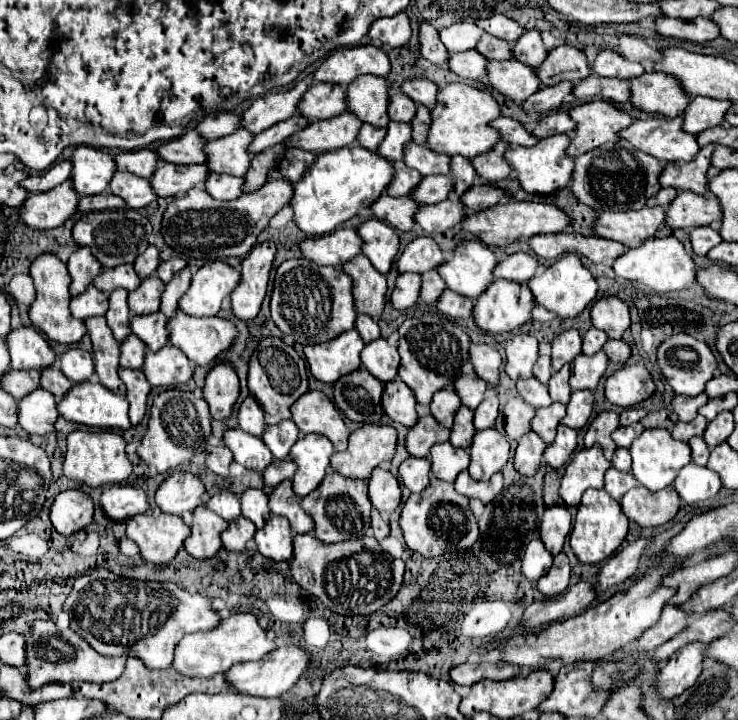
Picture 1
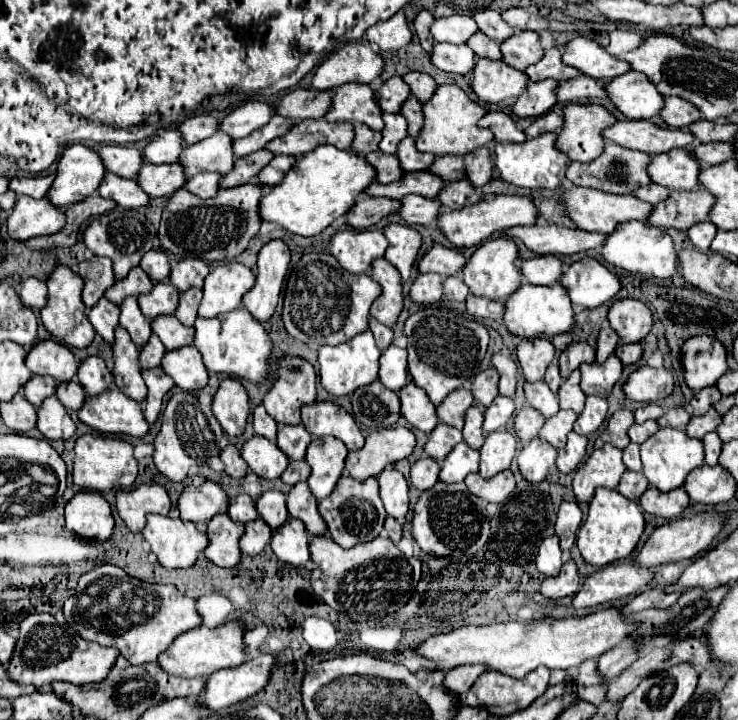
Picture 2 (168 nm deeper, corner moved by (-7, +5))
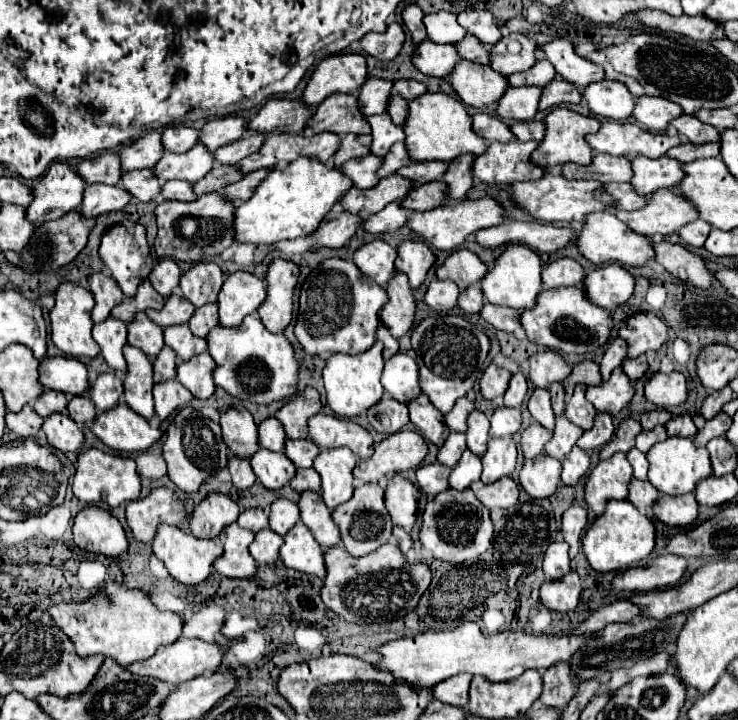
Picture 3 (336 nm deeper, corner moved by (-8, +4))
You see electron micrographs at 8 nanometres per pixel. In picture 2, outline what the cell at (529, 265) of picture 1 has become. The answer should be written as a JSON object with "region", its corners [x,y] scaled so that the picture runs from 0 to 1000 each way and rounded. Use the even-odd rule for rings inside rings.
{"region":[[[728,354],[706,363],[706,385],[711,393],[747,396],[760,382],[760,363],[752,354]]]}

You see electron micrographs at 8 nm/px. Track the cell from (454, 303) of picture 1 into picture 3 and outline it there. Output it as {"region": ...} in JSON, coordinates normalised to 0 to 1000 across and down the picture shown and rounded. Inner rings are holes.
{"region":[[[659,422],[656,428],[653,428],[653,442],[659,444],[659,447],[664,447],[669,456],[675,456],[675,458],[683,458],[683,461],[696,461],[696,458],[702,458],[707,450],[705,450],[705,436],[707,433],[702,433],[702,431],[691,431],[691,428],[686,428],[686,425],[669,425],[669,422]]]}

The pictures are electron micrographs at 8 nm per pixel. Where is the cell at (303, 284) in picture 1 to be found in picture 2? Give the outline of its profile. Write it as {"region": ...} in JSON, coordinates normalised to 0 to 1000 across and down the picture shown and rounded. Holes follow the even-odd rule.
{"region":[[[416,351],[400,365],[386,396],[383,451],[397,471],[411,474],[421,485],[462,479],[497,460],[500,426],[514,407],[516,399],[500,382],[478,382],[462,374],[446,351]]]}

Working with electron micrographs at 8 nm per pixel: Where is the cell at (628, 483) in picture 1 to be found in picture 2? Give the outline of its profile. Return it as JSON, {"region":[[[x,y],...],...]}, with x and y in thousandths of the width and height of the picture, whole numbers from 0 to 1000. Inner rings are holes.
{"region":[[[847,654],[844,663],[841,663],[841,668],[839,668],[836,682],[839,682],[844,690],[850,690],[850,693],[863,696],[863,693],[871,688],[871,682],[877,679],[877,674],[879,674],[879,668],[874,665],[874,660],[871,660],[869,654],[866,654],[866,657]]]}

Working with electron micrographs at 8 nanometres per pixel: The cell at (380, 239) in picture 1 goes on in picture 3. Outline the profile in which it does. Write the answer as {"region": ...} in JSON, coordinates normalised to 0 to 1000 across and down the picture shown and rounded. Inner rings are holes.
{"region":[[[553,333],[553,336],[545,336],[539,344],[537,375],[553,383],[558,400],[569,400],[588,364],[591,364],[591,356],[575,336]]]}

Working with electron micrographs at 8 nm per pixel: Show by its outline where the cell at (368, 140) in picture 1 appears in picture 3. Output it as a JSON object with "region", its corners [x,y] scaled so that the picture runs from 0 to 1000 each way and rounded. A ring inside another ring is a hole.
{"region":[[[466,186],[461,192],[461,206],[453,214],[453,228],[463,231],[474,219],[488,219],[501,214],[501,189],[485,189],[485,186]]]}

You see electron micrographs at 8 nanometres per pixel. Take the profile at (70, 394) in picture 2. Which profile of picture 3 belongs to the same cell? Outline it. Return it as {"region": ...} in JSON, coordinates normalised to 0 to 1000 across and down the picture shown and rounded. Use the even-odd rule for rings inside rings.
{"region":[[[95,553],[95,564],[92,564],[95,581],[106,589],[122,589],[130,581],[130,564],[125,561],[122,553]]]}

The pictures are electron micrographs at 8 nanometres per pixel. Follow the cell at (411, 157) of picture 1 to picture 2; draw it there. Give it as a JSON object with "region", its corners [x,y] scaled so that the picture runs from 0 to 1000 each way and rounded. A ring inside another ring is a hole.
{"region":[[[549,190],[549,196],[543,196],[543,201],[541,201],[541,213],[538,215],[541,215],[543,232],[549,238],[573,238],[573,235],[581,235],[587,229],[587,224],[592,221],[584,213],[565,210],[562,190]]]}

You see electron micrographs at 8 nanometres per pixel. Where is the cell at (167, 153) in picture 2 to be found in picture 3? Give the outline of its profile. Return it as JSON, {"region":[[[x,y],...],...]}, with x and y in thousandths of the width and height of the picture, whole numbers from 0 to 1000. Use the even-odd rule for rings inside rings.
{"region":[[[201,183],[198,189],[163,208],[163,231],[168,239],[206,233],[220,214],[222,208],[217,197],[217,183]]]}

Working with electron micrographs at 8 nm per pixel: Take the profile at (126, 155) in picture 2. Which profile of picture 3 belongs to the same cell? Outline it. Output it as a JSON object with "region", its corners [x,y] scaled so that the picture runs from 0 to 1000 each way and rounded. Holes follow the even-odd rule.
{"region":[[[138,211],[138,214],[130,214],[125,219],[117,219],[103,231],[103,242],[117,256],[157,258],[163,253],[163,244],[165,244],[160,214]]]}

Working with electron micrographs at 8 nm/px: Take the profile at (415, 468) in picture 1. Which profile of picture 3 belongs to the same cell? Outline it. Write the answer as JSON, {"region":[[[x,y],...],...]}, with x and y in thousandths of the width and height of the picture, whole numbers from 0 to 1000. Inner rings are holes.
{"region":[[[596,642],[583,644],[583,647],[572,647],[564,656],[569,681],[577,683],[577,686],[583,686],[583,689],[591,689],[591,686],[596,686],[596,683],[602,683],[602,681],[610,678],[607,661],[610,661],[610,650],[599,647]]]}

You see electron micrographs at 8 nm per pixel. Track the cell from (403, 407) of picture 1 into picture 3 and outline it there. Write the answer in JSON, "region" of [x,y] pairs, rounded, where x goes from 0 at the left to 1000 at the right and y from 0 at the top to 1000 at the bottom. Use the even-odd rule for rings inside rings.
{"region":[[[577,547],[561,553],[553,561],[553,567],[556,567],[556,583],[561,592],[566,592],[572,606],[588,614],[591,619],[599,619],[610,603],[607,592],[602,589],[602,575],[588,567],[588,561],[577,553]]]}

